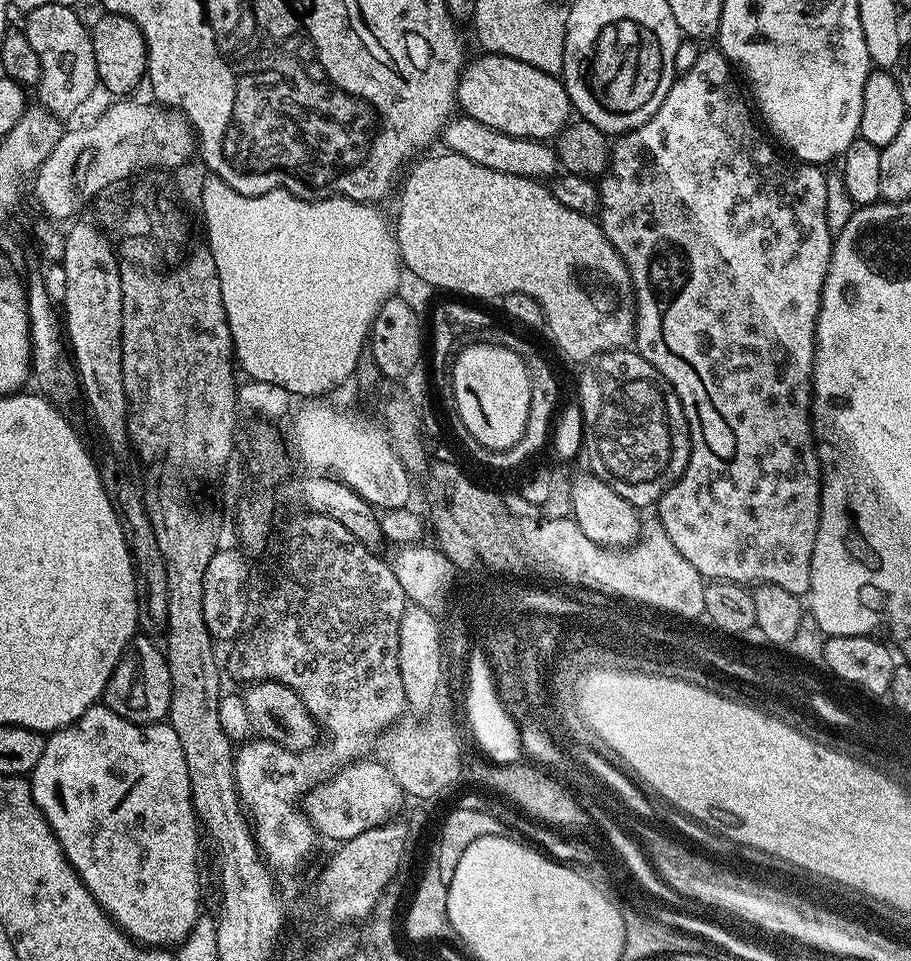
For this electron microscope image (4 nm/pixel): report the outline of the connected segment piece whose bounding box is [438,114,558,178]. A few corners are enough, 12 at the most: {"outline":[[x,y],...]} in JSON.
{"outline":[[463,114],[438,135],[449,152],[502,174],[558,170],[547,143],[502,134]]}

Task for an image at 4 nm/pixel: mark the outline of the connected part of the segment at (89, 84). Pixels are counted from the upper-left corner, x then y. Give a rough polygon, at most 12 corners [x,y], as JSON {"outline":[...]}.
{"outline":[[60,2],[27,13],[39,107],[72,116],[98,88],[91,31]]}

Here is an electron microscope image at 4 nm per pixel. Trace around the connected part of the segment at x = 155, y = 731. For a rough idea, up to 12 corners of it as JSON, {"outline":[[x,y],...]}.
{"outline":[[87,708],[32,797],[105,911],[179,945],[198,823],[172,725]]}

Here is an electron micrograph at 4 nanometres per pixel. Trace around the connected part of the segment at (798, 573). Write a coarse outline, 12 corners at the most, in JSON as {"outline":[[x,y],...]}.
{"outline":[[701,51],[598,223],[692,446],[658,519],[800,598],[826,172]]}

